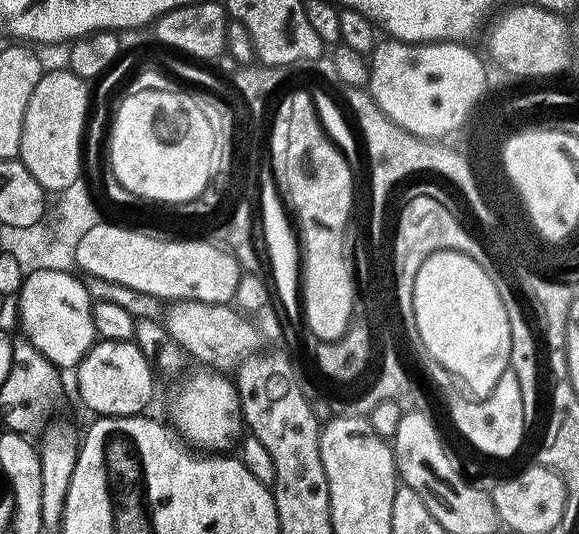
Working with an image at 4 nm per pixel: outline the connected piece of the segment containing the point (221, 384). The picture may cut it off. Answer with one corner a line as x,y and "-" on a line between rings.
196,370
184,384
184,392
176,396
172,404
172,420
177,432
189,445
200,450
228,450
232,443
237,443
236,435
242,432
242,417
240,414
240,399
236,393
236,385
227,375
217,374
212,370

